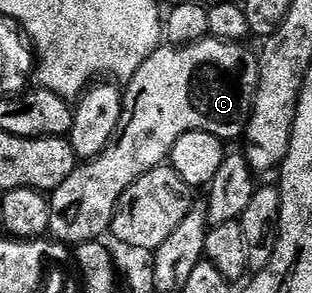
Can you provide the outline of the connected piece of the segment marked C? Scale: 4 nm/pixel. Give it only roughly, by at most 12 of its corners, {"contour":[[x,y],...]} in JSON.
{"contour":[[160,45],[105,152],[50,191],[49,234],[110,231],[121,196],[185,132],[242,139],[256,51]]}

